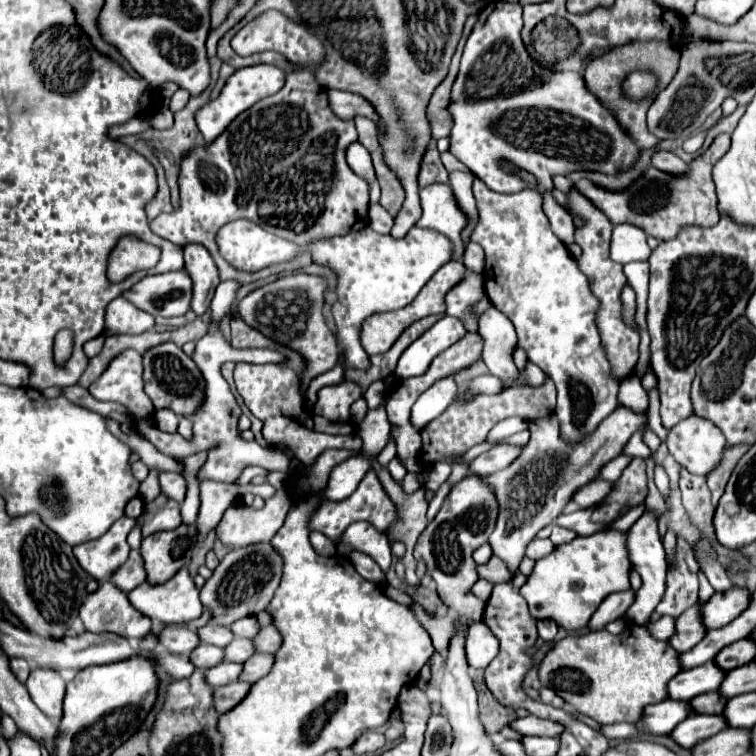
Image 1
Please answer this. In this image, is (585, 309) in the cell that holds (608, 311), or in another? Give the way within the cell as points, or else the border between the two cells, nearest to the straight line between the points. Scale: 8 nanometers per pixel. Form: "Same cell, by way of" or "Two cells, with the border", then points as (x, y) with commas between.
Two cells, with the border (577, 260), (580, 271), (586, 274), (590, 289), (594, 297), (597, 297), (599, 301), (595, 322), (605, 356), (608, 358), (610, 366)

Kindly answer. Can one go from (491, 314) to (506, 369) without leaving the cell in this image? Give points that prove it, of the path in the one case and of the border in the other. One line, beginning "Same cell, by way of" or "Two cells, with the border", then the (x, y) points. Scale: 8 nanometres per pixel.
Same cell, by way of (500, 341)

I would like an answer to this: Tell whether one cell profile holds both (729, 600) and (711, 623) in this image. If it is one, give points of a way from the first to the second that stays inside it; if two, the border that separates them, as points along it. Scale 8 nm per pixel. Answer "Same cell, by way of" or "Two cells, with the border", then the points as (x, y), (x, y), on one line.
Same cell, by way of (722, 612)

